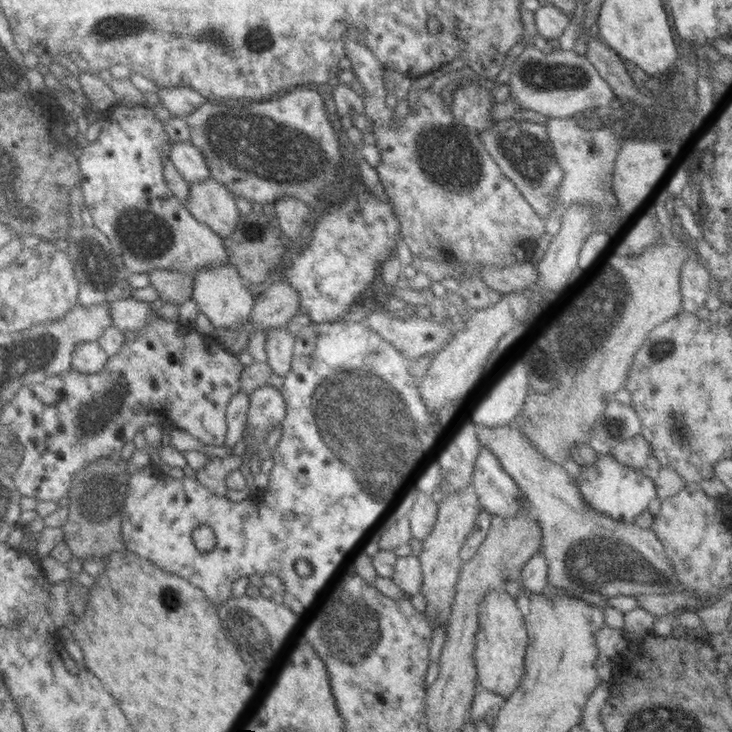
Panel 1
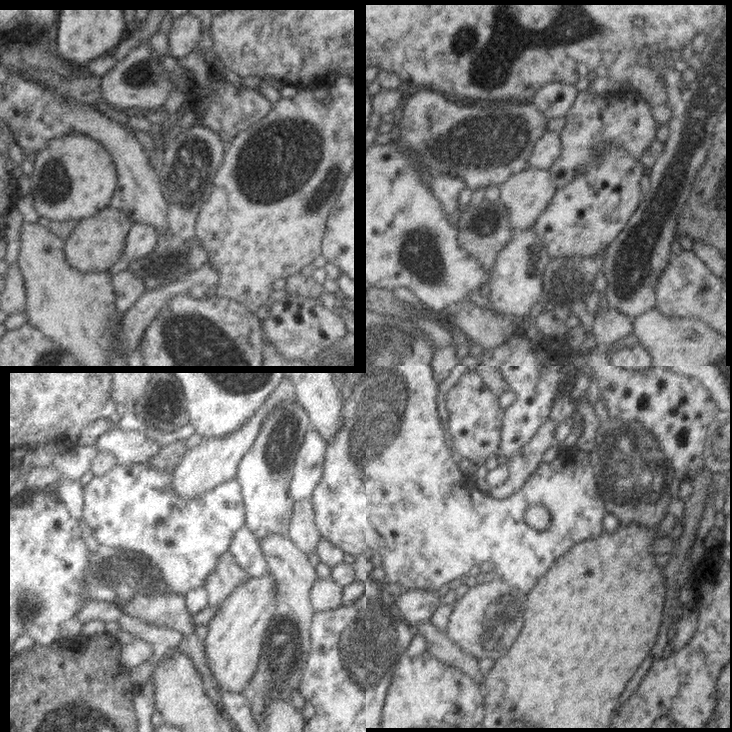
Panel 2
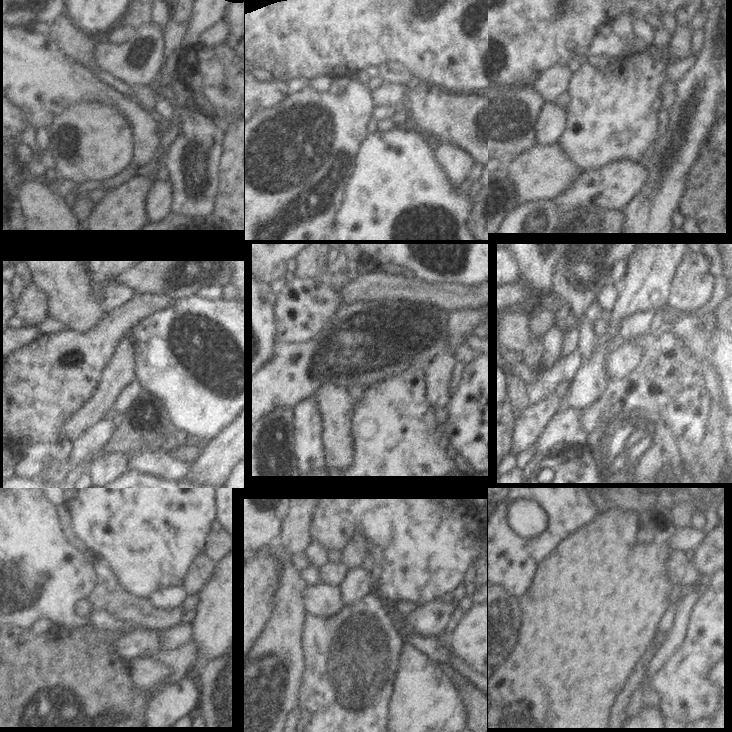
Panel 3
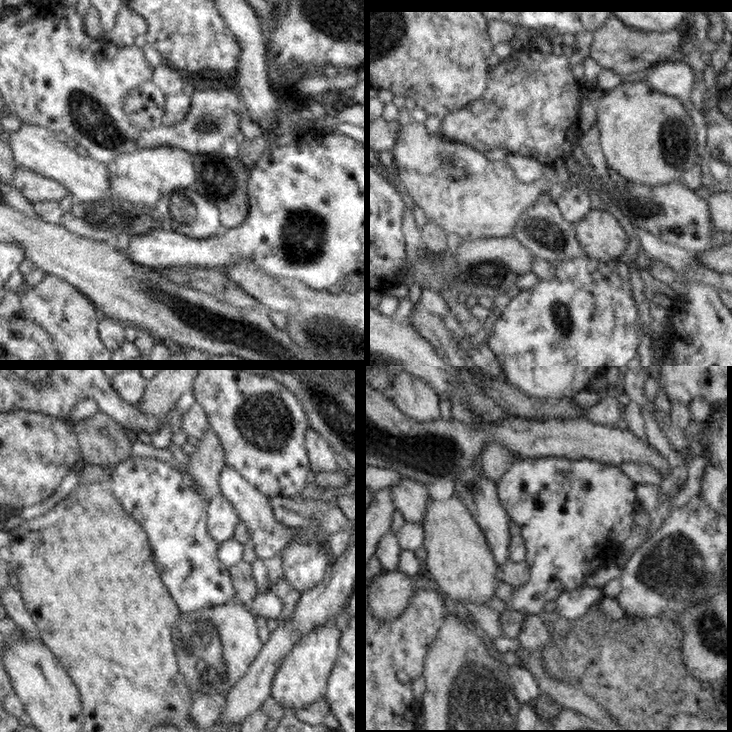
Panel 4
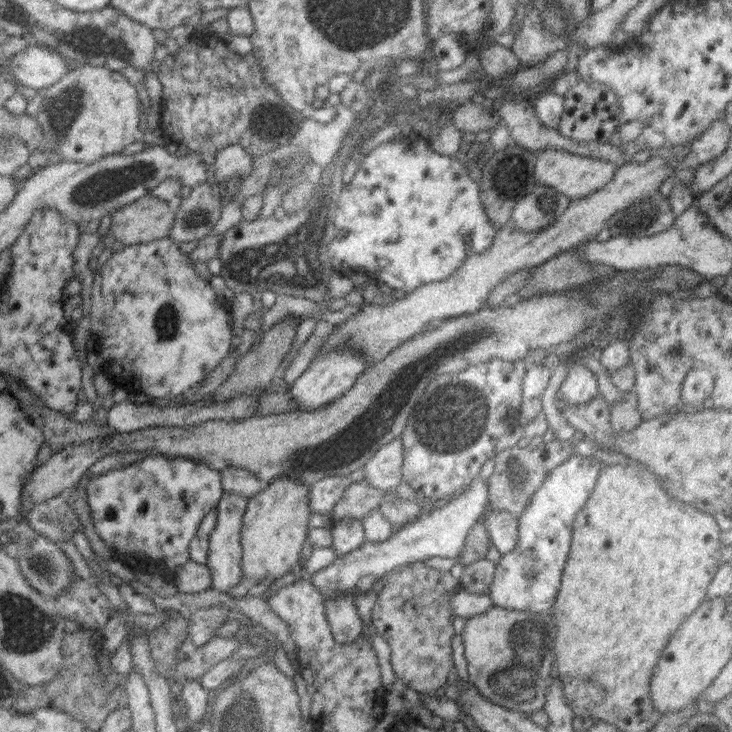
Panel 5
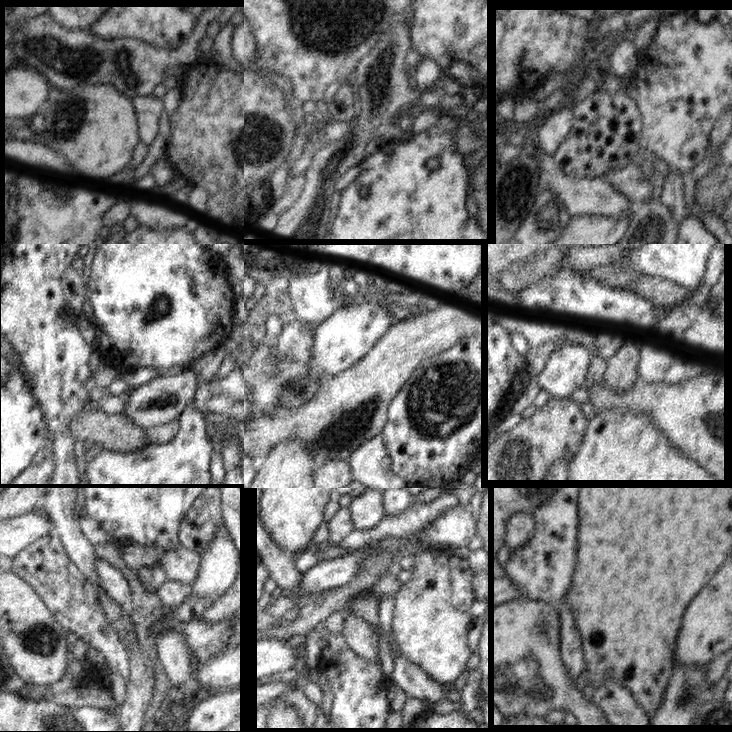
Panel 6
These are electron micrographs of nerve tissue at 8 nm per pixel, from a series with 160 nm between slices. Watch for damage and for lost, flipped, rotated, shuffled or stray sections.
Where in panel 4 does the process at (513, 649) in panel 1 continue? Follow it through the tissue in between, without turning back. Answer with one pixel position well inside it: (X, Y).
(456, 557)

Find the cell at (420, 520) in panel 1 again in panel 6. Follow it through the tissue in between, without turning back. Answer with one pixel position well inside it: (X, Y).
(330, 477)

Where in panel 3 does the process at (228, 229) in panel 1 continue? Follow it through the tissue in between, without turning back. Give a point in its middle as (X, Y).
(544, 173)

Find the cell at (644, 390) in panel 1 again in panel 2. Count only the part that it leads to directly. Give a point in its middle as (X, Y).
(45, 387)

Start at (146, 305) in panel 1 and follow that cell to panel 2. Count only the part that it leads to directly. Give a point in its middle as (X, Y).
(611, 326)

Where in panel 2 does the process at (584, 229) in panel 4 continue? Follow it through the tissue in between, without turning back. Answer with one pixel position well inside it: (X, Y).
(98, 242)

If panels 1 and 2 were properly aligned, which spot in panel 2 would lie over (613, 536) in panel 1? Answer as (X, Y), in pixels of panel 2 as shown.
(118, 550)

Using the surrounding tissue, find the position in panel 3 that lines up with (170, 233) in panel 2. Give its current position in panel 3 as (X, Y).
(186, 209)

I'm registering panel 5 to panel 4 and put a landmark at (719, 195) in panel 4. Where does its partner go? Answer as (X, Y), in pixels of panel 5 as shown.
(15, 183)

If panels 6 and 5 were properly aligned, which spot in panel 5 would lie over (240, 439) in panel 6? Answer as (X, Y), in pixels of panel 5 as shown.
(237, 455)

